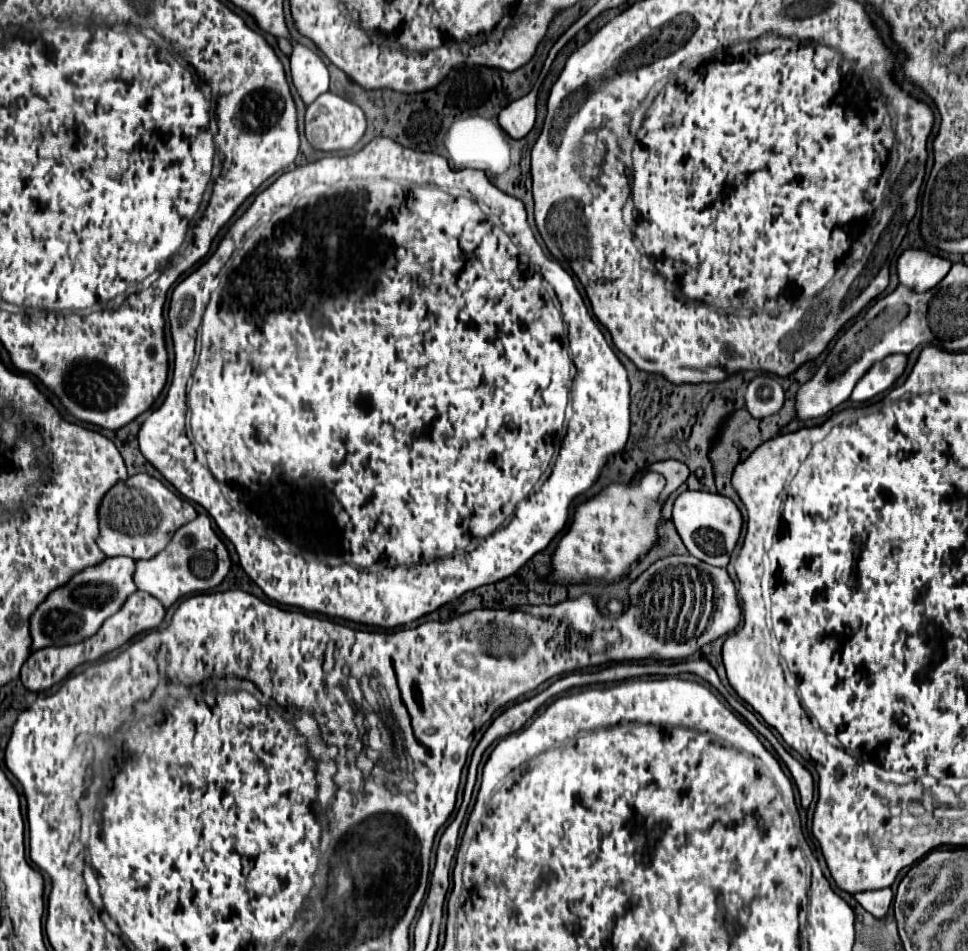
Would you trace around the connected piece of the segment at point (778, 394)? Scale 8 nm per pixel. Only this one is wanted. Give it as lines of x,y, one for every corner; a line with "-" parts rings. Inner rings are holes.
758,375
748,383
746,409
752,417
768,417
780,411
784,403
784,389
772,375

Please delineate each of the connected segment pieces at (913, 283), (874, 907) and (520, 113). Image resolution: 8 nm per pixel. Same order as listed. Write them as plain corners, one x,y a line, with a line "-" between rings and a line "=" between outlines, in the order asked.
910,249
898,257
896,271
900,285
916,293
926,293
948,275
950,261
920,249
=
886,887
876,891
860,891
854,895
854,899
874,917
884,917
892,904
892,890
=
538,85
526,97
520,97
518,101
512,101
508,107
504,107
500,111
498,121
500,121
502,129
512,139
522,139
534,127
534,121
536,121
536,95
538,95

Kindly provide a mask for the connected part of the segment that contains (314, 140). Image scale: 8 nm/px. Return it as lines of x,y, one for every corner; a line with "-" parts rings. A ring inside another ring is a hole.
328,91
322,93
314,103
306,107
306,139
314,149
320,151
350,151
362,139
366,131
364,111
348,99

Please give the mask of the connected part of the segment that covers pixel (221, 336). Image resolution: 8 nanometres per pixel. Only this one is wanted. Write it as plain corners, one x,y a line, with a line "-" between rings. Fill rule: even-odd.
376,137
376,139
372,139
372,141
370,141
370,143
368,143
368,145
366,145
366,147
364,147
364,149
362,149
362,151
360,151
360,153
356,153
356,155
346,155
346,157
324,157
324,159
320,159
320,161
314,161
314,163
306,163
306,165
302,165
302,167
296,167
296,169
292,169
292,171
286,171
286,173
282,173
282,175
280,175
280,177
278,177
278,179
276,179
276,181
274,181
274,183
272,183
272,185
270,185
270,187
268,187
268,189
264,189
264,191
262,191
262,193
258,193
258,195
256,195
256,199
254,199
254,203
252,203
252,205
250,205
250,207
248,207
248,211
246,211
246,213
244,213
244,215
242,215
242,217
240,217
240,219
238,219
238,221
236,221
236,223
234,223
234,225
231,225
231,226
230,226
230,228
229,228
229,230
228,230
228,232
227,232
227,233
226,233
226,235
225,235
225,236
224,236
224,237
223,237
223,238
222,238
222,240
221,240
221,241
220,241
220,243
219,243
219,245
218,245
218,247
217,247
217,249
216,249
216,251
215,251
215,252
214,252
214,253
213,253
213,254
212,254
212,255
211,255
211,256
210,256
210,258
209,258
209,259
208,259
208,260
207,260
207,261
206,261
206,262
204,262
204,263
202,263
202,265
200,265
200,267
198,267
198,269
196,269
196,271
192,271
192,273
190,273
190,275
188,275
188,277
186,277
186,279
184,279
184,281
182,281
182,283
180,283
180,285
178,285
178,287
176,287
176,289
174,289
174,293
172,293
172,301
170,301
170,311
168,311
168,321
170,321
170,335
172,335
172,343
174,343
174,379
172,379
172,385
170,385
170,389
168,389
168,395
166,395
166,399
164,399
164,403
162,403
162,405
160,405
160,407
158,407
158,409
156,409
156,411
154,411
154,413
150,413
150,417
146,417
146,421
144,421
144,423
142,423
142,427
140,427
140,431
138,431
138,441
140,441
140,451
142,451
142,455
144,455
144,457
146,457
146,459
148,459
148,461
150,461
150,463
152,463
152,465
154,465
154,467
156,467
156,469
158,469
158,471
160,471
160,473
162,473
162,475
164,475
164,477
166,477
166,479
168,479
168,481
170,481
170,483
172,483
172,485
174,485
174,487
176,487
176,489
178,489
178,491
180,491
180,495
184,495
184,497
186,497
186,499
190,499
190,501
194,501
194,503
198,503
198,505
202,505
202,507
204,507
204,509
206,509
206,511
208,511
208,513
210,513
210,515
212,515
212,517
214,517
214,521
216,521
216,525
218,525
218,529
220,529
220,531
222,531
222,533
224,533
224,535
226,535
226,539
230,539
230,541
232,541
232,545
234,545
234,547
236,547
236,553
238,553
238,557
240,557
240,565
242,565
242,569
244,569
244,571
246,571
246,575
248,575
248,577
250,577
250,579
252,579
252,581
254,581
254,583
256,583
256,585
258,585
258,587
260,587
260,589
262,589
262,591
264,591
264,593
266,593
266,597
270,597
270,599
274,599
274,601
278,601
278,603
282,603
282,605
294,605
294,607
302,607
302,609
306,609
306,611
316,611
316,613
324,613
324,615
330,615
330,617
340,617
340,619
348,619
348,621
356,621
356,623
366,623
366,625
378,625
378,627
386,627
386,629
390,629
390,627
398,627
398,625
406,625
406,623
412,623
412,621
416,621
416,619
420,619
420,617
424,617
424,615
428,615
428,613
432,613
432,611
436,611
436,609
438,609
438,607
442,607
442,605
446,605
446,603
448,603
448,601
454,601
454,599
458,599
458,597
460,597
460,595
464,595
464,593
466,593
466,591
472,591
472,589
476,589
476,587
482,587
482,585
490,585
490,583
496,583
496,581
500,581
500,579
506,579
506,577
510,577
510,575
512,575
512,573
516,573
516,571
518,571
518,569
520,569
520,567
522,567
522,565
524,565
524,563
526,563
526,561
528,561
528,559
530,559
530,557
534,557
534,555
536,555
536,553
540,553
540,551
542,551
542,549
546,549
546,547
548,547
548,543
550,543
550,541
552,541
552,539
554,539
554,537
556,537
556,535
558,535
558,533
560,533
560,531
562,531
562,529
564,529
564,527
566,527
566,523
568,523
568,517
570,517
570,507
572,507
572,503
574,503
574,499
576,499
576,497
578,497
578,495
582,495
582,493
586,493
586,491
588,491
588,489
590,489
590,487
592,487
592,485
594,485
594,483
596,483
596,481
598,481
598,477
600,477
600,471
602,471
602,467
604,467
604,465
606,465
606,461
608,461
608,457
610,457
610,455
614,455
614,453
618,453
618,451
622,451
622,449
624,449
624,445
626,445
626,441
628,441
628,431
630,431
630,383
628,383
628,375
626,375
626,369
624,369
624,365
622,365
622,363
620,363
620,359
618,359
618,357
616,357
616,353
614,353
614,351
612,351
612,347
610,347
610,345
608,345
608,343
606,343
606,339
604,339
604,335
602,335
602,331
600,331
600,327
598,327
598,323
596,323
596,321
594,321
594,319
592,319
592,315
590,315
590,313
588,313
588,309
586,309
586,305
584,305
584,299
582,299
582,295
580,295
580,291
578,291
578,289
576,289
576,285
574,285
574,279
572,279
572,277
570,277
570,273
568,273
568,271
566,271
566,269
562,269
562,265
560,265
560,263
559,263
559,262
558,262
558,261
556,261
556,260
554,260
554,258
552,258
552,257
551,257
551,256
549,256
549,255
547,255
547,254
546,254
546,253
545,253
545,252
544,252
544,250
543,250
543,248
542,248
542,246
541,246
541,245
540,245
540,244
539,244
539,243
538,243
538,241
536,241
536,239
534,239
534,233
532,233
532,229
530,229
530,225
528,225
528,221
526,221
526,209
524,209
524,205
522,205
522,201
520,201
520,199
516,199
516,197
510,197
510,195
506,195
506,193
502,193
502,191
500,191
500,189
498,189
498,187
494,187
494,185
492,185
492,183
490,183
490,181
488,181
488,179
486,179
486,175
484,175
484,173
482,173
482,171
472,171
472,169
460,169
460,171
452,171
452,169
450,169
450,167
448,167
448,163
446,163
446,159
444,159
444,157
442,157
442,156
440,156
440,155
434,155
434,153
418,153
418,151
412,151
412,149
406,149
406,147
402,147
402,145
398,145
398,143
394,143
394,141
392,141
392,139
386,139
386,137
-
544,279
546,279
546,281
548,281
548,283
550,283
550,285
552,285
552,287
554,287
554,291
556,291
556,297
558,297
558,301
560,301
560,305
562,305
562,311
560,311
560,309
558,309
558,307
554,307
554,303
552,303
552,293
550,293
550,289
548,289
548,287
546,287
546,283
544,283
-
197,337
200,337
200,339
201,339
201,349
200,349
200,353
199,353
199,355
198,355
198,356
195,356
195,350
196,350
196,340
197,340
-
568,352
569,352
569,356
570,356
570,359
571,359
571,361
572,361
572,364
571,364
571,366
572,366
572,365
574,365
574,366
575,366
575,365
576,365
576,369
578,369
578,373
576,373
576,377
574,377
574,378
572,378
572,377
570,377
570,375
571,375
571,366
570,366
570,361
568,361
-
250,405
258,405
258,429
254,429
254,407
252,407
252,421
250,421
250,409
246,409
246,407
250,407
-
188,409
190,409
190,415
192,415
192,433
194,433
194,438
193,438
193,437
192,437
192,436
191,436
191,433
190,433
190,431
189,431
189,428
188,428
188,425
187,425
187,421
186,421
186,415
187,415
187,412
188,412
-
550,466
551,466
551,471
552,471
552,473
550,473
550,475
549,475
549,476
550,476
550,477
548,477
548,478
547,478
547,479
548,479
548,483
545,483
545,481
542,481
542,480
540,480
540,478
541,478
541,477
542,477
542,473
544,473
544,471
545,471
545,472
547,472
547,471
548,471
548,468
549,468
549,467
550,467

